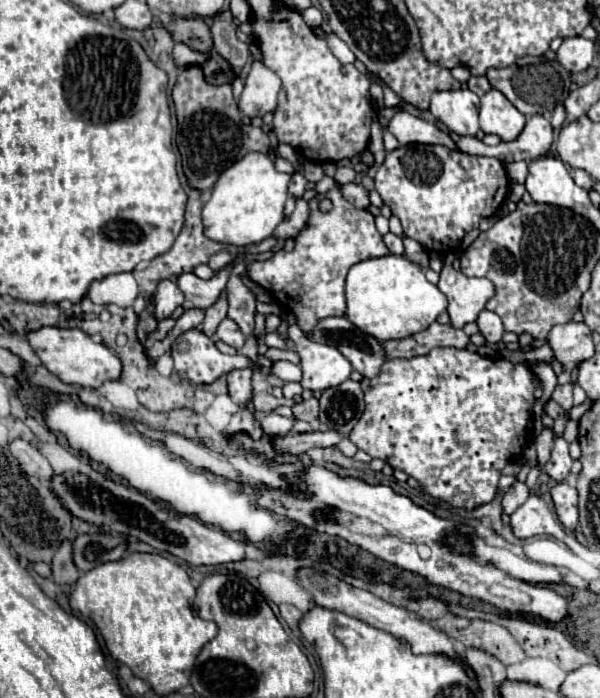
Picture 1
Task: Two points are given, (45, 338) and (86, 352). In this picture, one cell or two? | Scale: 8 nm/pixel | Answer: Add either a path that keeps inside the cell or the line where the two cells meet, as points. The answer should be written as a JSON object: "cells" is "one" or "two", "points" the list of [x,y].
{"cells":"one","points":[[66,345]]}

